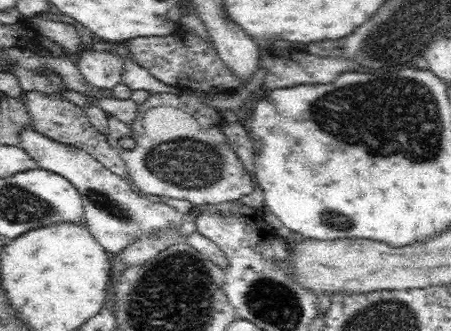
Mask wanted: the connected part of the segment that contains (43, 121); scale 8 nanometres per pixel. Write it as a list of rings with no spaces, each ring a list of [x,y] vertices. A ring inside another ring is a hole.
[[[25,91],[23,100],[32,118],[31,126],[36,132],[40,132],[52,140],[64,144],[70,143],[75,147],[85,150],[114,174],[125,179],[129,178],[128,167],[126,167],[126,163],[122,160],[119,150],[114,149],[108,142],[106,134],[102,134],[100,130],[96,130],[96,127],[92,127],[84,108],[78,107],[65,98],[51,96],[51,94],[48,96],[38,91]]]

